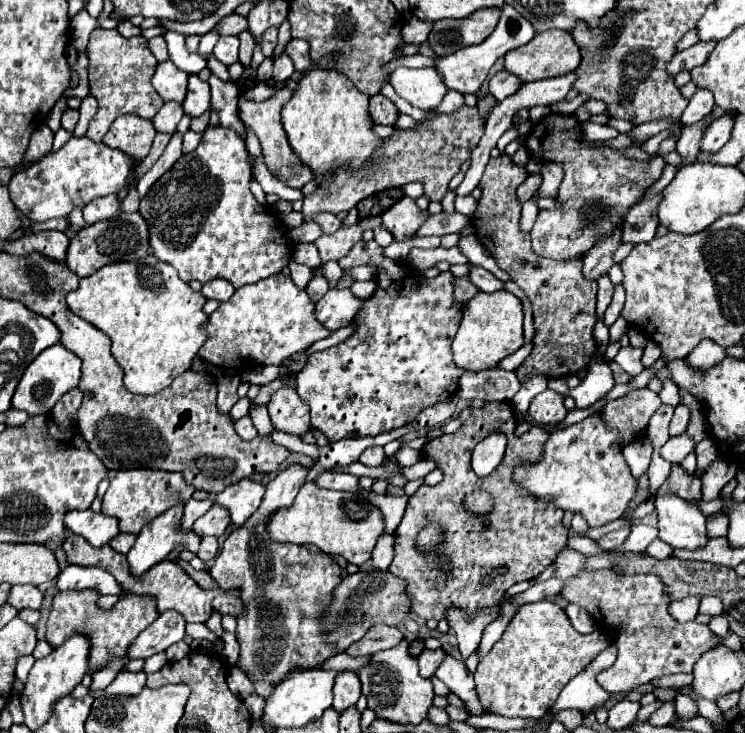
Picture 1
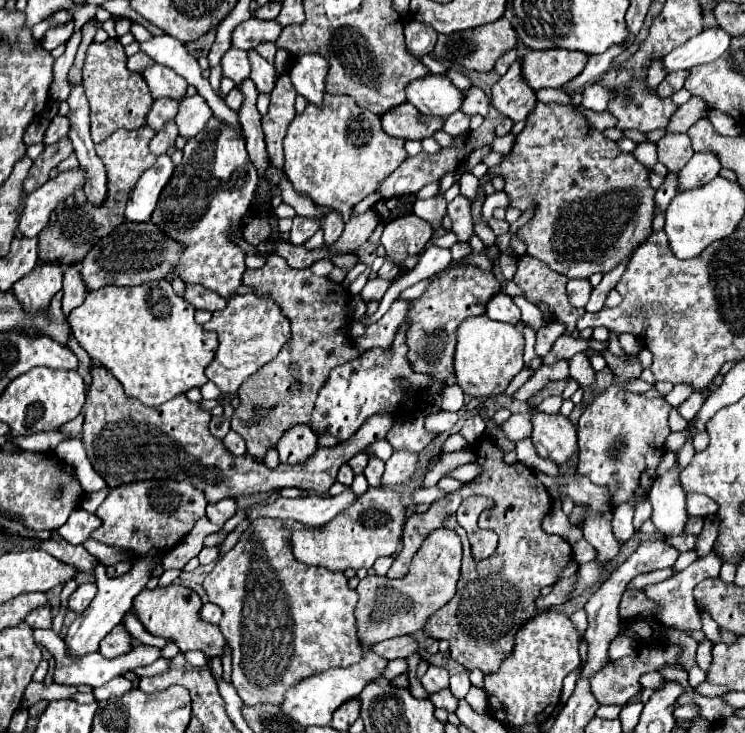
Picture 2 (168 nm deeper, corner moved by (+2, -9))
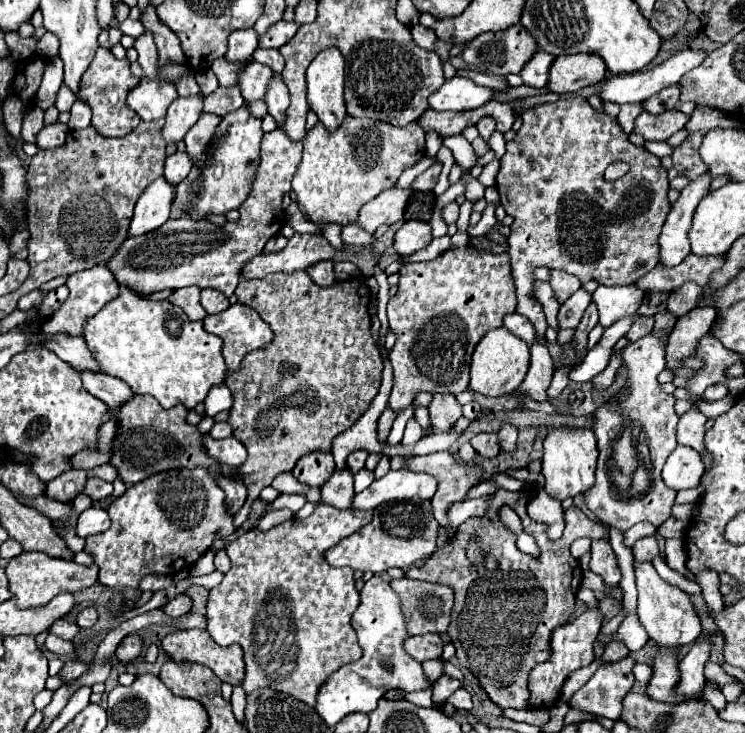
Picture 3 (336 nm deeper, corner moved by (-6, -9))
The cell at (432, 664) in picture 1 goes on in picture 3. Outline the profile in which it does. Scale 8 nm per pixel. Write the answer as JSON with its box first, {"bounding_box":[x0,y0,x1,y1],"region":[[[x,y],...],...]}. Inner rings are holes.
{"bounding_box":[433,674,459,706],"region":[[[443,674],[435,684],[433,684],[433,704],[435,706],[443,706],[447,702],[447,698],[459,688],[459,680]]]}

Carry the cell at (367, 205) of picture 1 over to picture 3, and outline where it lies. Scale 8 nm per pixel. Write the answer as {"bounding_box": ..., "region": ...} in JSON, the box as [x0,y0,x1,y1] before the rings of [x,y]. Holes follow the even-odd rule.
{"bounding_box":[405,192,437,222],"region":[[[415,192],[409,200],[405,220],[417,218],[417,220],[429,222],[429,218],[433,214],[433,208],[435,208],[435,200],[437,200],[437,196],[433,192]]]}

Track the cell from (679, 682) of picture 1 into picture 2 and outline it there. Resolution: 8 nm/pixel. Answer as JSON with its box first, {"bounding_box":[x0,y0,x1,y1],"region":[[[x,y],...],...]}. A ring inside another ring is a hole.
{"bounding_box":[695,682,729,698],"region":[[[703,682],[703,684],[699,684],[699,686],[695,688],[695,692],[703,694],[703,696],[711,696],[711,698],[715,698],[715,696],[721,696],[721,694],[725,694],[725,692],[729,692],[729,690],[727,690],[725,686],[715,686],[715,684]]]}

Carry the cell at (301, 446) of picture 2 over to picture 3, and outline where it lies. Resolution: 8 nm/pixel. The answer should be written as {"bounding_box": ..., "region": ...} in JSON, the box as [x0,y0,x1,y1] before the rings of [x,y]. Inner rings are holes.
{"bounding_box":[293,452,335,488],"region":[[[313,452],[307,458],[301,458],[299,464],[293,470],[293,476],[311,488],[321,488],[323,482],[331,476],[331,470],[335,470],[335,462],[331,454]]]}

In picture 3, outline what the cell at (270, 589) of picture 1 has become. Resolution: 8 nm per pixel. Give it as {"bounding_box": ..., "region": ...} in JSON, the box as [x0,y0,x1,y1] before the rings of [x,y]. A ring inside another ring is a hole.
{"bounding_box":[207,506,375,706],"region":[[[317,506],[315,512],[305,518],[305,520],[287,520],[267,532],[255,532],[255,530],[249,530],[245,532],[243,536],[239,536],[237,540],[233,540],[229,546],[227,546],[227,554],[231,558],[231,570],[225,574],[223,582],[215,588],[209,590],[209,598],[207,598],[207,632],[211,634],[211,638],[217,642],[217,644],[239,644],[245,652],[245,664],[247,664],[247,674],[245,674],[245,680],[243,680],[243,690],[249,694],[261,686],[269,686],[273,690],[279,690],[279,692],[285,692],[309,706],[315,706],[315,694],[319,692],[319,686],[323,686],[323,682],[329,678],[329,674],[333,674],[335,670],[339,670],[339,666],[345,666],[345,664],[351,664],[351,662],[357,662],[361,656],[363,656],[363,650],[361,646],[357,644],[357,636],[355,636],[355,630],[351,626],[351,614],[353,610],[359,606],[359,592],[355,590],[355,578],[354,571],[349,567],[333,568],[325,562],[323,554],[341,542],[343,536],[351,536],[355,530],[363,528],[367,522],[371,522],[375,510],[337,510],[333,506]]]}

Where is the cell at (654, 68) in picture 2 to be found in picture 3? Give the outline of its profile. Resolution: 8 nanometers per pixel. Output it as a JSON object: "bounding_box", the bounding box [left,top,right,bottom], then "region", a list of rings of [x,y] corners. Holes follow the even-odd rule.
{"bounding_box":[617,104,643,134],"region":[[[625,104],[625,106],[621,106],[621,112],[619,112],[619,116],[617,116],[619,126],[621,126],[627,134],[631,134],[631,132],[633,132],[633,122],[635,122],[635,118],[637,118],[641,112],[643,112],[641,104]]]}

